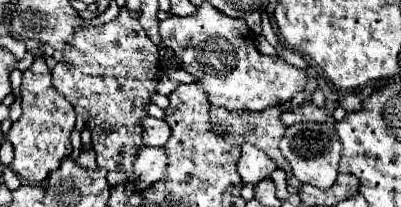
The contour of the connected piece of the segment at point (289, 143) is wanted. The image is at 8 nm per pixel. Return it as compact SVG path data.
M310 121L292 125L286 129L286 133L280 141L280 151L288 159L292 173L298 181L314 185L318 189L328 189L336 183L342 143L340 143L340 137L336 135L334 129L328 129L322 123L310 123Z

